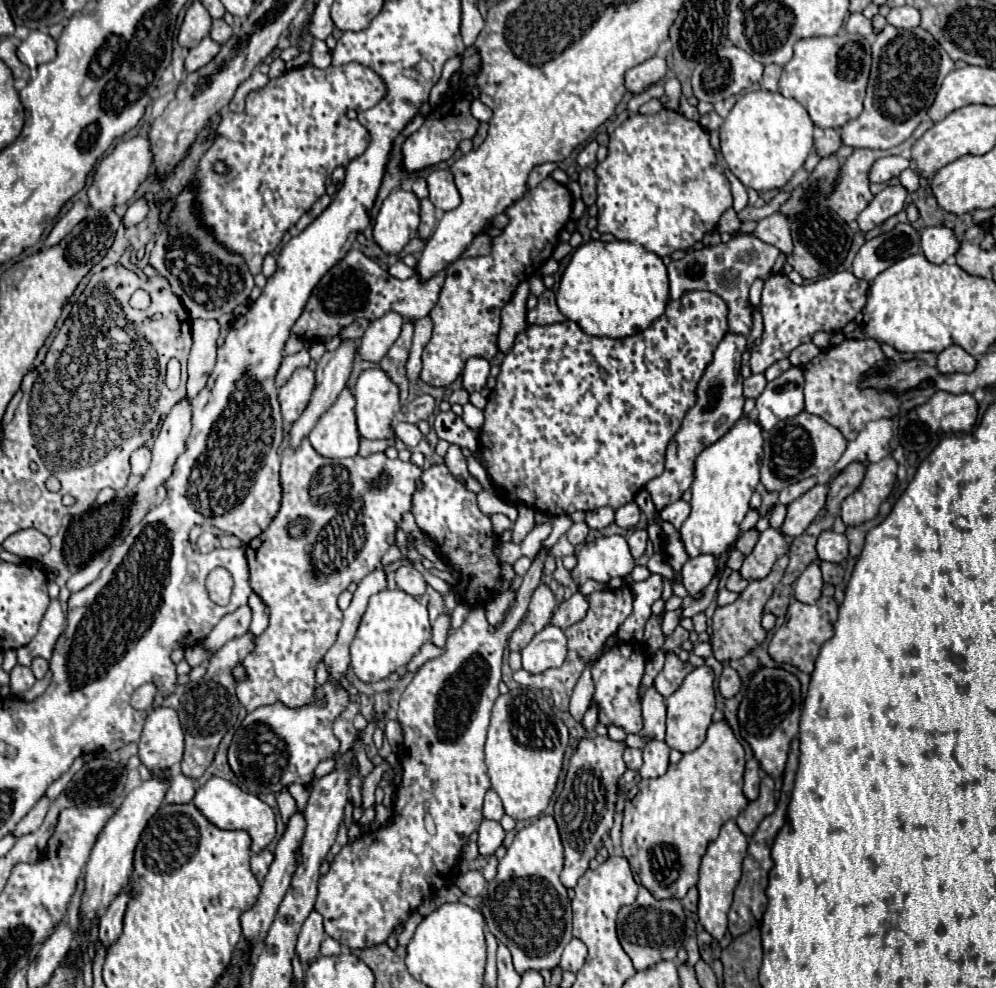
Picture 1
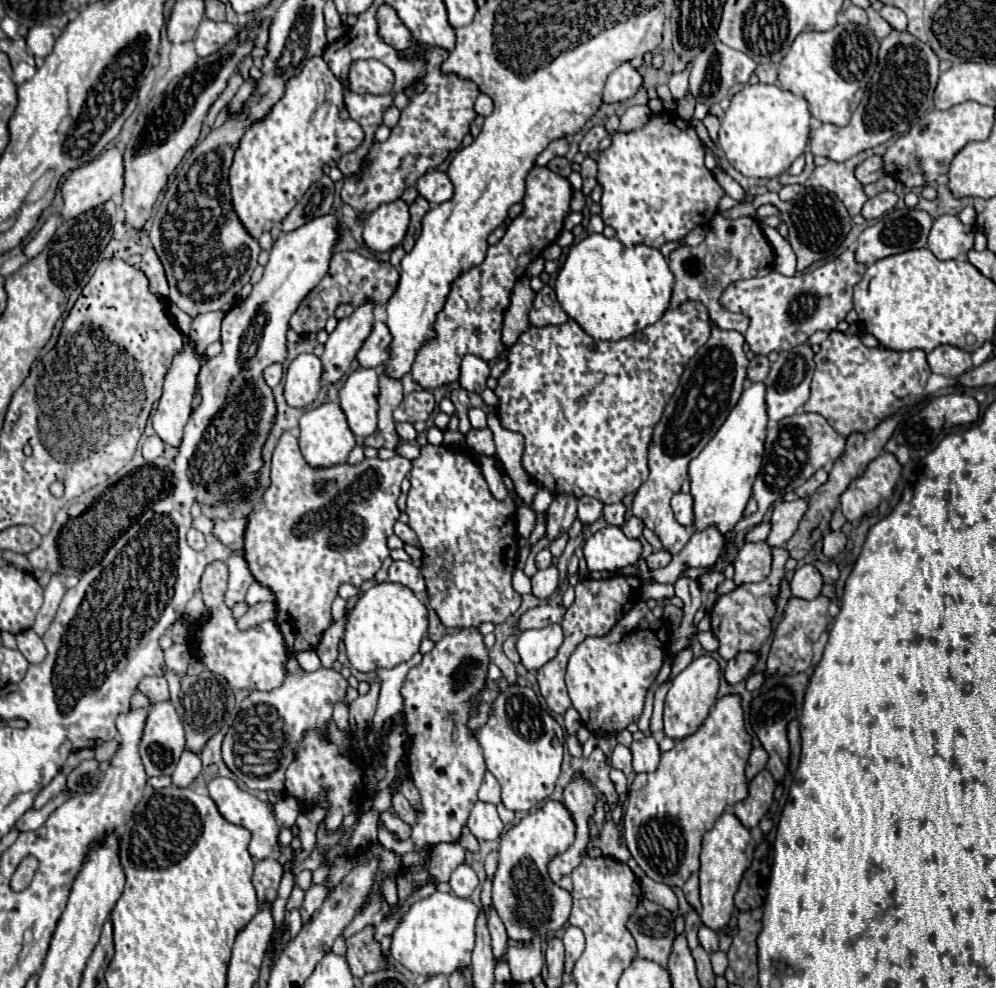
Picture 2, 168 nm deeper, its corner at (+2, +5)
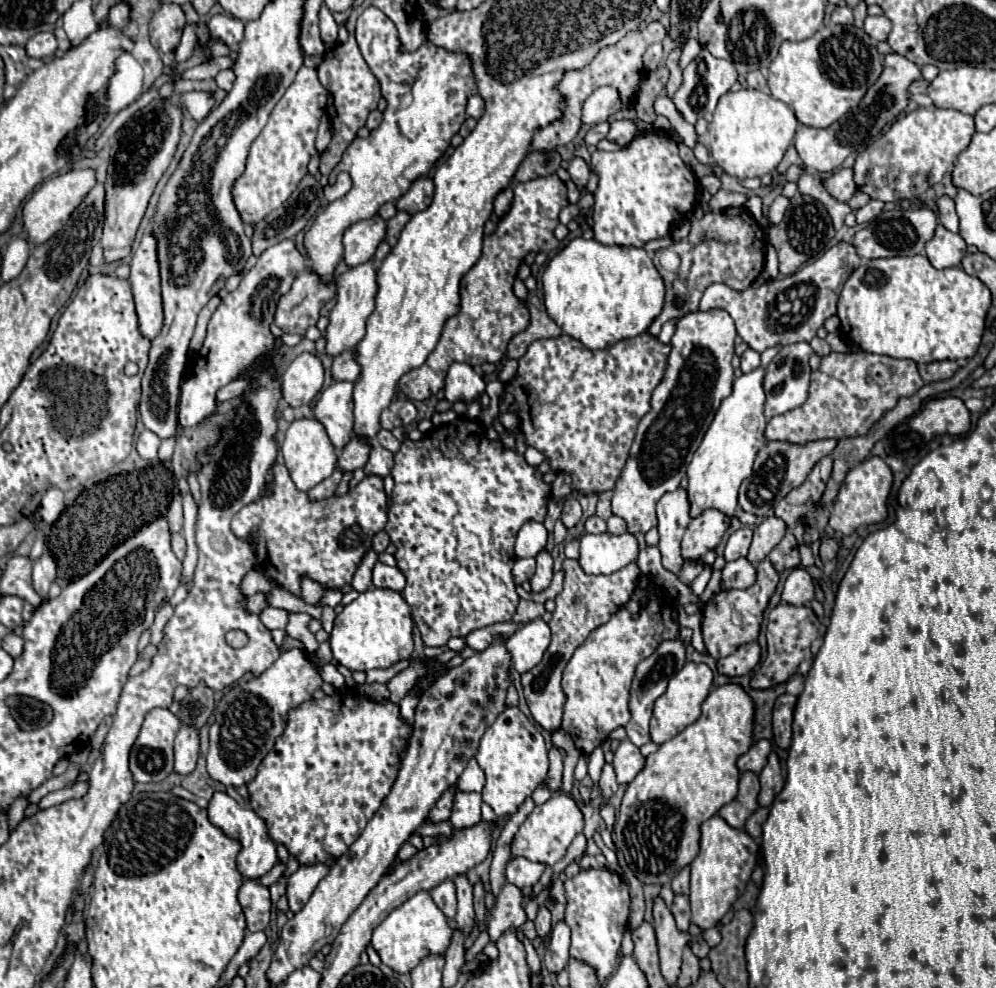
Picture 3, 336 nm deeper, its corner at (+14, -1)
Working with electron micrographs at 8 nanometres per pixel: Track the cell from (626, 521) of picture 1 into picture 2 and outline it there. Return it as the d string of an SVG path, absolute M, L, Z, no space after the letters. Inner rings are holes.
M624 503L606 505L606 507L604 507L604 519L606 519L610 525L622 527L624 521L626 521L626 505L624 505Z

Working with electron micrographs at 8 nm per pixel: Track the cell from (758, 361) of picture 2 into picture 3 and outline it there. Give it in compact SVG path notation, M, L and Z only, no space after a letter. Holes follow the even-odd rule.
M746 349L746 351L740 355L740 369L742 369L744 373L754 371L758 365L760 365L760 353L758 353L758 351Z

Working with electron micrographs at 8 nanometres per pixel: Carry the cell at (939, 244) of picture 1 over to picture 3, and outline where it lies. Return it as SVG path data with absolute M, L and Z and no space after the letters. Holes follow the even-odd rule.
M938 225L934 239L926 243L926 255L936 269L960 265L962 257L966 255L966 249L968 245L962 235L948 231L944 225Z

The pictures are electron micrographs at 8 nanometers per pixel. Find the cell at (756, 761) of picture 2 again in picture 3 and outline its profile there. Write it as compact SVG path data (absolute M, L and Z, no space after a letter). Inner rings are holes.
M760 739L756 741L740 759L738 759L738 769L740 773L744 771L754 771L754 773L760 773L762 767L766 765L766 759L772 751L772 743L768 739Z

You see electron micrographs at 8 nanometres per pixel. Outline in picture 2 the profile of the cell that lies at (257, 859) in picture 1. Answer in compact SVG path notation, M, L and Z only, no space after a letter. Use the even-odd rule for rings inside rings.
M266 857L262 861L256 861L252 883L258 893L258 901L274 901L276 891L282 879L282 865L276 857Z

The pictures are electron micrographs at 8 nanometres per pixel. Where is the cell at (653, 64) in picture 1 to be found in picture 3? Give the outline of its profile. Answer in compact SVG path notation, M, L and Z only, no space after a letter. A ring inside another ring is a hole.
M600 87L584 101L582 123L598 125L606 121L612 113L616 113L620 107L622 107L622 101L618 91L614 87Z

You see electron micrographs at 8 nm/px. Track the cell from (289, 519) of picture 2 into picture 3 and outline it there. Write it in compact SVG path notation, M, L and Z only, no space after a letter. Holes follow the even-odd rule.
M280 463L272 467L274 473L274 485L270 495L250 503L244 507L232 521L232 531L238 537L248 537L258 551L258 561L256 569L260 569L266 577L274 579L280 587L286 591L294 591L300 595L300 577L306 575L312 581L328 587L328 589L342 589L348 585L366 555L366 551L372 545L372 537L384 529L386 525L386 513L388 513L388 497L384 491L384 481L382 477L370 475L364 477L354 489L350 489L344 497L328 497L324 501L312 503L304 491L298 491L288 475L288 469Z

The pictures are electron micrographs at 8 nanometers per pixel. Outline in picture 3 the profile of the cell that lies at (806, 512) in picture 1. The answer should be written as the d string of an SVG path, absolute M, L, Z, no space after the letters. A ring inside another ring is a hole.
M766 517L754 529L754 539L752 539L752 545L750 545L746 559L750 563L760 563L762 559L766 559L768 553L780 543L784 533L786 533L786 523L782 519Z

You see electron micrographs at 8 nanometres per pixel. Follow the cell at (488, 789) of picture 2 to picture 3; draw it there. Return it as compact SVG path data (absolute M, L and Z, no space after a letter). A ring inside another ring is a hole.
M472 757L464 769L464 773L458 779L460 791L476 791L480 793L484 787L484 771L478 767L478 761Z

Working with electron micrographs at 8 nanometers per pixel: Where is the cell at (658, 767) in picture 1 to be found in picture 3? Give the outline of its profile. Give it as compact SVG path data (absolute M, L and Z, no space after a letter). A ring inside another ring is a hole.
M624 739L624 741L620 741L618 749L614 751L612 767L616 773L616 781L620 785L628 785L642 771L644 757L640 755L640 749L632 741Z

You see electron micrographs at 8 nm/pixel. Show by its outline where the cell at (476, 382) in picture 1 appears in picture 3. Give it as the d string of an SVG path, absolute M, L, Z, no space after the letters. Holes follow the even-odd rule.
M452 363L446 375L444 395L450 403L472 403L484 395L484 379L466 363Z

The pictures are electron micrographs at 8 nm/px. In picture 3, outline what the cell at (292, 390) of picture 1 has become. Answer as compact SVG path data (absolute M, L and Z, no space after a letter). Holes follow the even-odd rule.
M314 353L298 355L282 375L282 397L290 407L310 403L324 383L322 361Z

